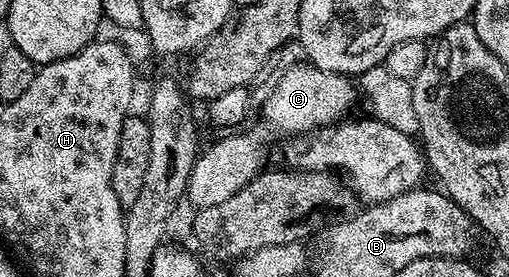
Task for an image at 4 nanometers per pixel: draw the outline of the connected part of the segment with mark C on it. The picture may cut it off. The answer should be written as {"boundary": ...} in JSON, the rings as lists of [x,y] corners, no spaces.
{"boundary":[[[301,61],[289,67],[273,83],[273,91],[267,101],[260,104],[261,128],[258,131],[229,133],[226,139],[213,143],[198,154],[189,178],[188,202],[200,209],[219,205],[235,197],[243,185],[247,185],[261,174],[265,163],[265,147],[261,139],[268,135],[285,135],[284,137],[301,137],[319,127],[332,127],[350,114],[353,102],[358,102],[359,87],[350,76],[337,72],[324,72],[308,61]]]}

